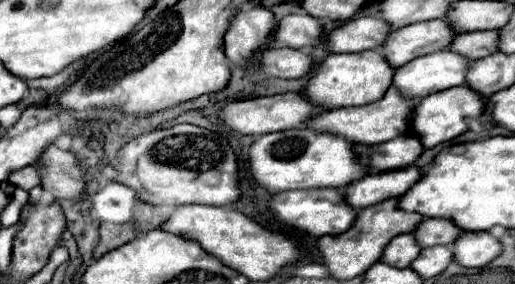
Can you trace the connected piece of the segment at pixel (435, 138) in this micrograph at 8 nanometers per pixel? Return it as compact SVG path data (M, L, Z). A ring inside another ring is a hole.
M459 86L447 92L435 92L423 98L415 108L415 112L411 114L411 126L413 126L413 132L419 136L419 140L423 142L423 146L433 148L437 144L449 142L461 136L463 132L467 132L469 120L479 120L483 112L485 112L485 98L479 96L479 92L475 92L469 86Z

